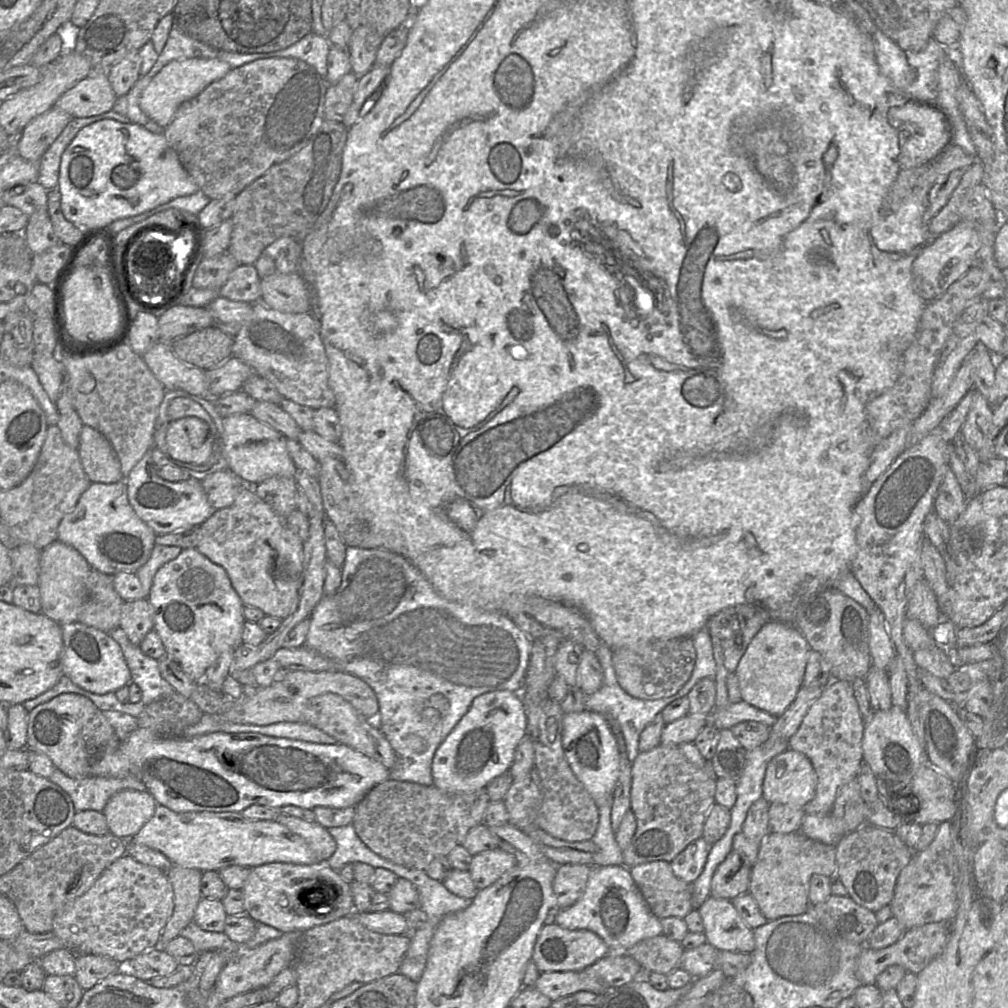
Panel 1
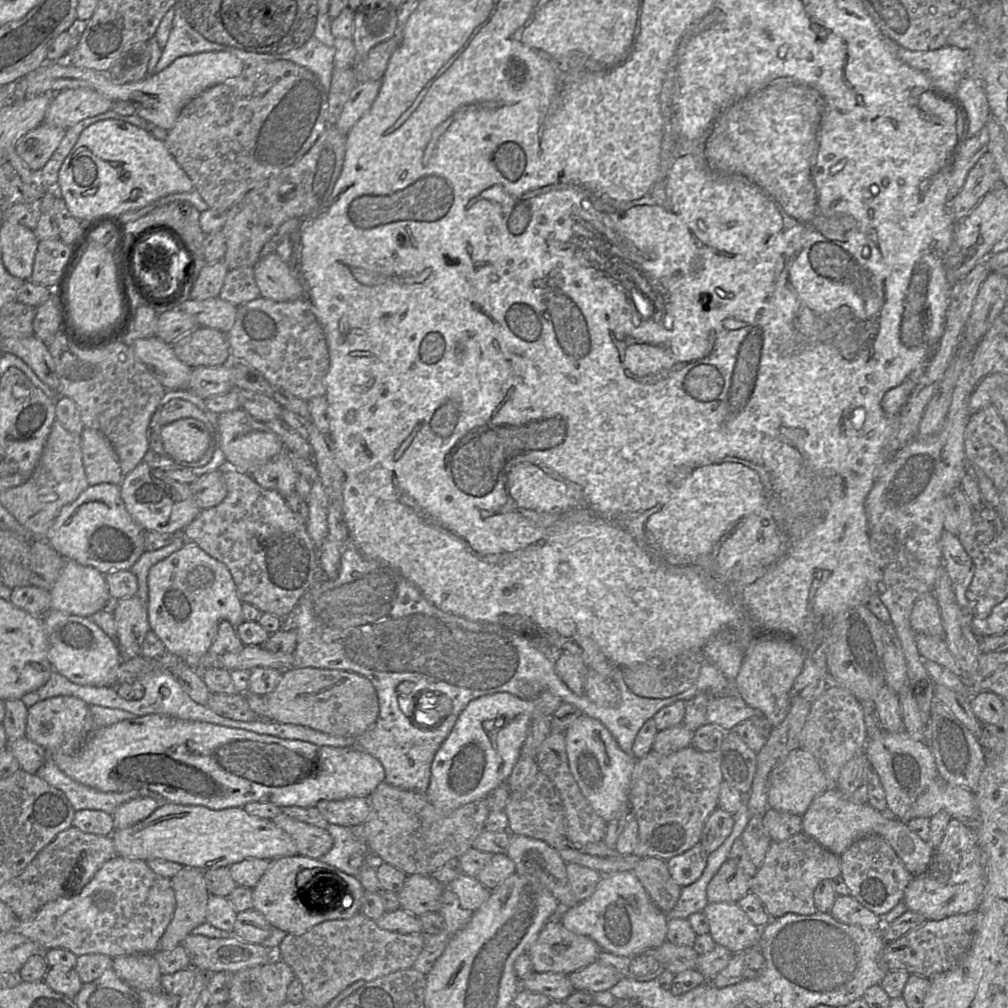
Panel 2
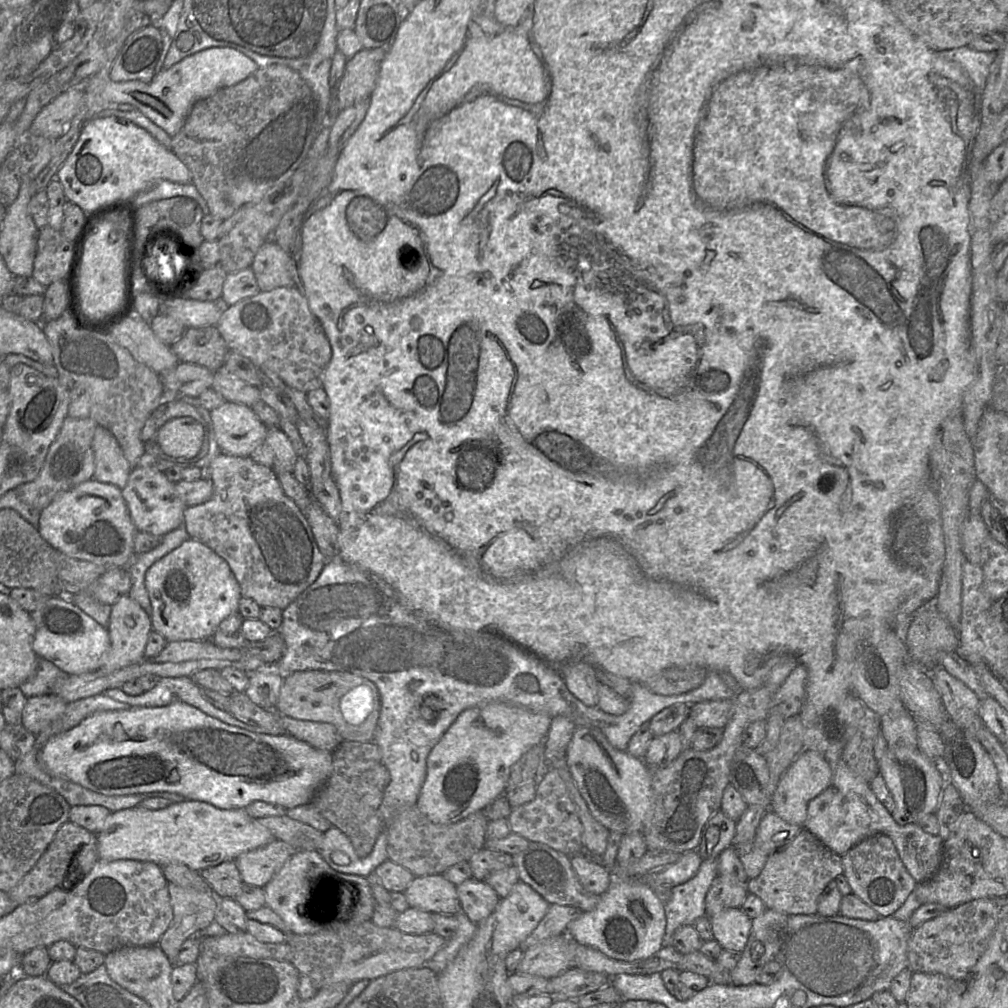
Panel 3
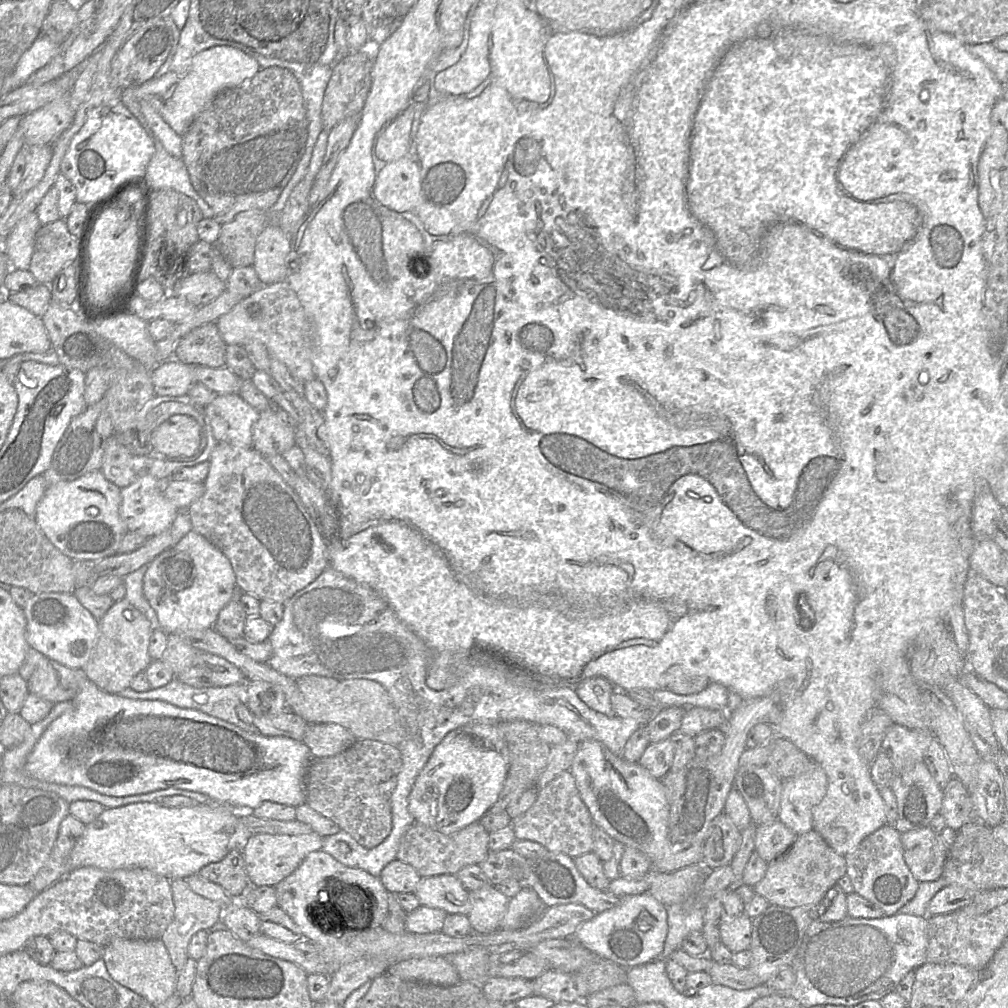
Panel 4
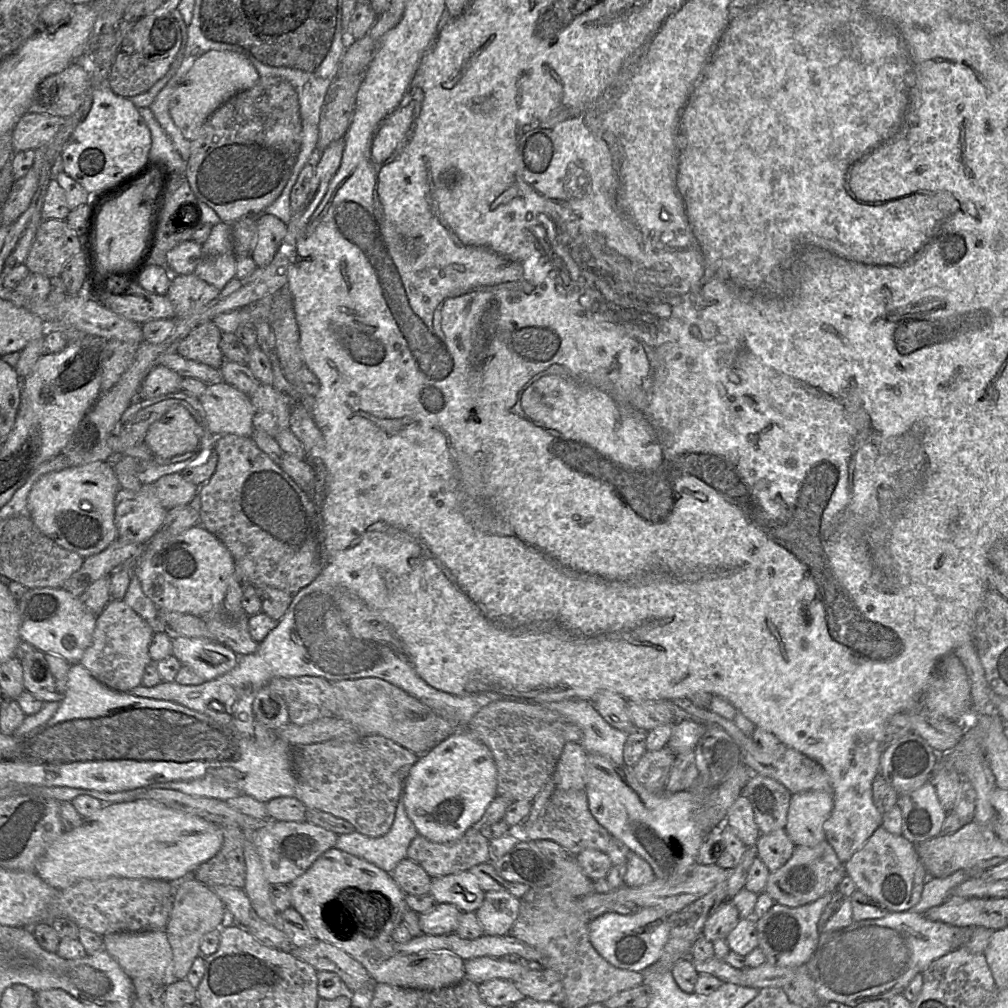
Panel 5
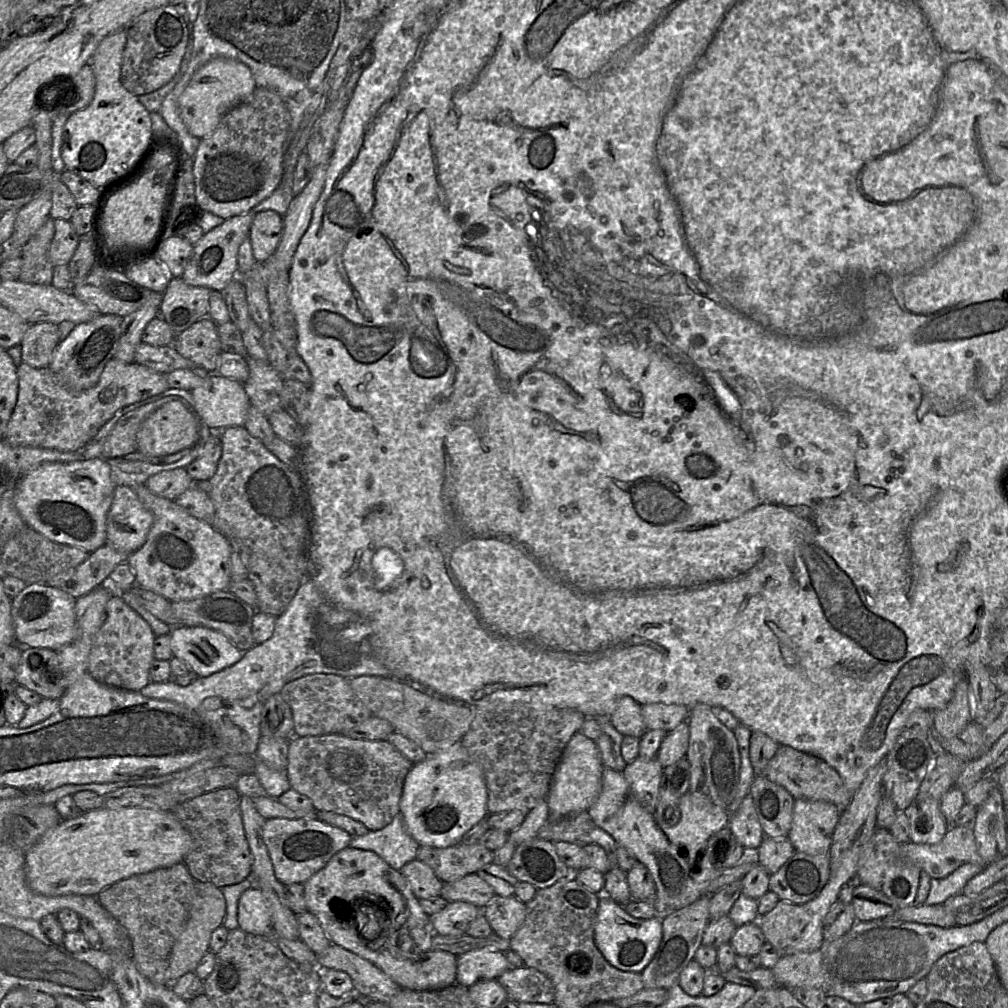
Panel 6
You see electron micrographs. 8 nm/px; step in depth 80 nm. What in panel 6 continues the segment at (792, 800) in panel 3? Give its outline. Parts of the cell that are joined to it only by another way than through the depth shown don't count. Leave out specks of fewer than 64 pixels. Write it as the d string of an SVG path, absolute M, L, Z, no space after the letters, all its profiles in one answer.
M795 799L788 839L795 851L810 855L829 854L841 812L832 803Z

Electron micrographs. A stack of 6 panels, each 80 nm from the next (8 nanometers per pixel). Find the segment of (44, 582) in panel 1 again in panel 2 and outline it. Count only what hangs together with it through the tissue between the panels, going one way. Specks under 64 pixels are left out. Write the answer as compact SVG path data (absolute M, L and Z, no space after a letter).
M65 560L59 577L49 591L51 609L81 617L90 617L102 610L111 599L105 575L94 567L82 565L74 560Z

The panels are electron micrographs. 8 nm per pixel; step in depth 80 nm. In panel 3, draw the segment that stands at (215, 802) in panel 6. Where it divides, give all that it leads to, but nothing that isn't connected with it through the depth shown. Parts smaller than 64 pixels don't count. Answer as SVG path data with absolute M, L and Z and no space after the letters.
M226 860L200 871L217 898L235 898L244 886L235 860Z

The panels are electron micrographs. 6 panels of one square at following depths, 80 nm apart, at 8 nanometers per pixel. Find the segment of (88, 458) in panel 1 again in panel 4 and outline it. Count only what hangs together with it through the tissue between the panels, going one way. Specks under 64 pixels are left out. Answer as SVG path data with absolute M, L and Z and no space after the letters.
M113 434L102 444L102 465L100 470L107 480L120 489L132 484L137 475L132 469L132 454Z

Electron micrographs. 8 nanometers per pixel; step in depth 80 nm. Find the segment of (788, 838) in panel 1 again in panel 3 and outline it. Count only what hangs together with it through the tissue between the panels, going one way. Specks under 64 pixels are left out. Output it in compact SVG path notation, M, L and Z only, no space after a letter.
M802 828L786 846L767 857L761 873L747 882L747 890L758 896L766 909L785 915L817 914L818 897L826 885L843 874L842 858L810 831Z

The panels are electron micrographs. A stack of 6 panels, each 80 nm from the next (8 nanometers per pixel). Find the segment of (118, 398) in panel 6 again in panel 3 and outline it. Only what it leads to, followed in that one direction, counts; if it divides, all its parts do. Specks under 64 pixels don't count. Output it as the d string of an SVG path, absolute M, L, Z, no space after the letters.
M179 362L174 368L163 373L161 380L165 390L198 398L213 383L213 371L206 367Z

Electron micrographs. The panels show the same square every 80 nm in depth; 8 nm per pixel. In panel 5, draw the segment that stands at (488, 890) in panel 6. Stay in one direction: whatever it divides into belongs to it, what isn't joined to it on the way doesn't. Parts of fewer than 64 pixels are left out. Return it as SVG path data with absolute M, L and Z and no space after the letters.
M469 871L433 877L429 894L437 904L453 904L462 912L475 912L485 896L478 880Z

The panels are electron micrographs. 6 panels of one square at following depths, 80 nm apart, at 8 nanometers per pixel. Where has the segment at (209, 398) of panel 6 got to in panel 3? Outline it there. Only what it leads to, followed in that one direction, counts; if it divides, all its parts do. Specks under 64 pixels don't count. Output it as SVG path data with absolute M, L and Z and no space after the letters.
M225 401L210 411L210 417L217 445L232 456L250 456L267 434L268 427L243 404Z

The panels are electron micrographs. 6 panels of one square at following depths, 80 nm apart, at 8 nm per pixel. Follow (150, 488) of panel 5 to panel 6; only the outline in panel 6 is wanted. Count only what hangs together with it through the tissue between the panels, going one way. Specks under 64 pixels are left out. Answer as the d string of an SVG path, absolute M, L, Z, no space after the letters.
M116 486L106 519L106 544L132 554L146 541L153 514L127 486Z

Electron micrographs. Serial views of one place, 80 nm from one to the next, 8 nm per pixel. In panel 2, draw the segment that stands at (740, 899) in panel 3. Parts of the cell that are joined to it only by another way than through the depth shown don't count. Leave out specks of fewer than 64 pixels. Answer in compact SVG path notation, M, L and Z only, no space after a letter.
M727 859L710 880L706 894L709 903L737 903L750 892L752 877L748 876L737 862Z

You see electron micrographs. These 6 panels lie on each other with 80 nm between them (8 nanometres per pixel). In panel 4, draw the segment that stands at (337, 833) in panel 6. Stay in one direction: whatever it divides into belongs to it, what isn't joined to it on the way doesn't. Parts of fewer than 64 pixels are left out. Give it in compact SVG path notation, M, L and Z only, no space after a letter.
M313 830L301 835L253 834L243 849L249 886L275 886L289 876L308 854L321 850L323 842L324 837Z

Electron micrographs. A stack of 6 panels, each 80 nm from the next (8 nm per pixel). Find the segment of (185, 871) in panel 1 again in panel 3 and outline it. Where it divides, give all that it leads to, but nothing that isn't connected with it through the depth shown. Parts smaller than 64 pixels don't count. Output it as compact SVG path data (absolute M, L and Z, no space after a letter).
M174 883L168 884L168 892L173 919L158 946L173 965L187 938L198 935L214 921L218 900L213 892L201 892Z

